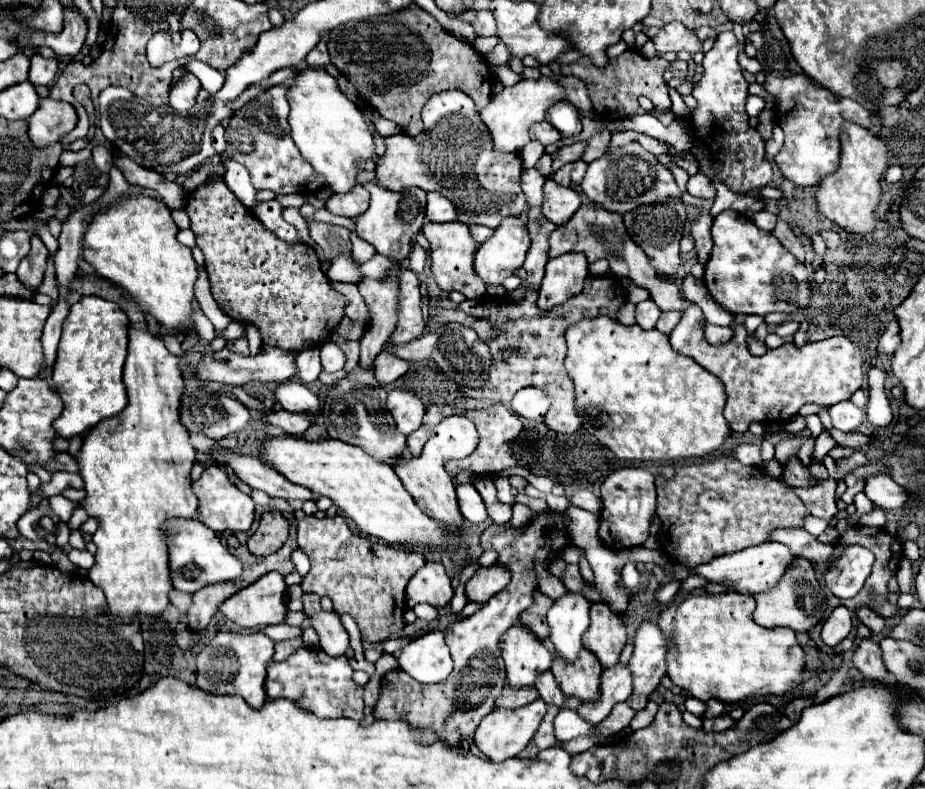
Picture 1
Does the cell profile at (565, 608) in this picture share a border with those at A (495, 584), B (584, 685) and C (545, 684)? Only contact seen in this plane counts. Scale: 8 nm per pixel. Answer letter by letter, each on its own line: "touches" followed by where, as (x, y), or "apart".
A: apart
B: touches (565, 659)
C: apart

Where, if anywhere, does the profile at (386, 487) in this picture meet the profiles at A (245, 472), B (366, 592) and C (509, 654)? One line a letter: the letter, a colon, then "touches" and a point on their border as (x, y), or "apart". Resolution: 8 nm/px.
A: touches (286, 477)
B: touches (384, 540)
C: apart

